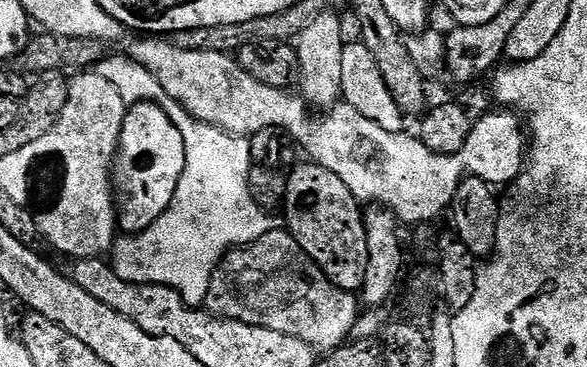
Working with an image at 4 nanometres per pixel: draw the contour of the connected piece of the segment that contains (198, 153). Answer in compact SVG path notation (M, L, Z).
M106 56L96 65L95 72L99 76L103 76L103 80L107 80L118 90L119 96L123 96L126 107L140 102L150 102L161 106L163 112L167 112L167 116L171 116L171 124L175 124L175 128L179 128L179 132L183 132L183 144L185 145L183 176L179 180L179 188L175 188L175 196L171 200L167 212L163 212L163 216L159 216L159 220L155 220L155 224L151 224L151 228L147 228L142 234L121 236L114 241L111 251L113 271L131 284L170 286L181 294L188 307L204 307L213 274L222 258L230 250L251 244L255 240L259 240L259 236L267 236L267 232L276 230L279 226L278 219L276 222L273 219L276 217L270 211L261 210L259 204L255 204L249 191L249 138L229 134L217 126L195 120L195 116L191 116L191 112L187 112L187 108L183 108L183 104L179 104L179 100L167 96L163 84L159 84L159 80L154 74L147 72L147 68L143 68L128 57Z

